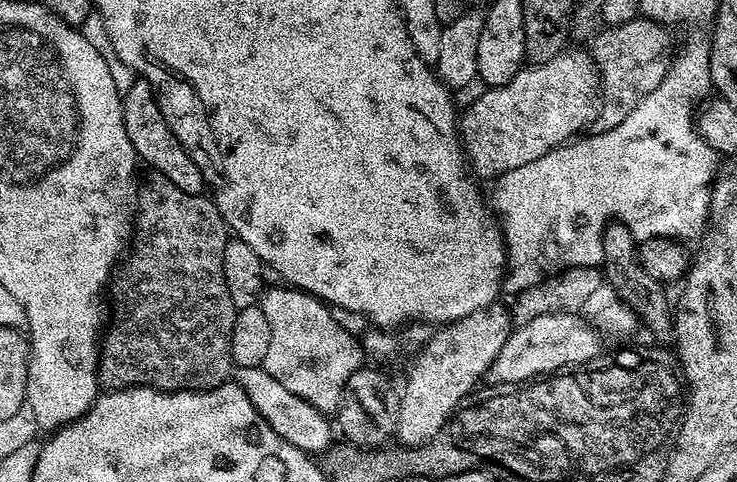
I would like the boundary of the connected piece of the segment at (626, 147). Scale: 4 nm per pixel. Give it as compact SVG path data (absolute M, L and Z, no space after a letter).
M688 44L684 49L675 53L671 68L668 69L666 78L658 82L658 90L654 94L646 94L642 102L634 106L634 110L624 112L621 120L613 128L608 128L605 132L596 132L593 136L585 135L583 138L573 139L571 142L562 144L560 147L542 154L534 162L526 162L526 166L518 166L518 170L510 170L504 176L495 181L496 189L490 192L490 204L498 217L500 230L504 234L504 247L506 249L506 275L503 287L517 294L534 286L536 283L542 283L553 274L563 272L564 269L572 267L594 267L600 268L604 263L604 229L606 225L615 218L619 223L625 224L630 230L630 234L636 241L649 240L655 236L670 238L681 242L699 241L703 236L705 227L708 223L708 207L712 197L712 181L716 179L718 171L718 153L712 148L712 145L700 135L697 125L694 123L694 113L697 111L696 103L703 98L707 92L713 91L712 75L710 74L710 62L708 61L709 45Z

